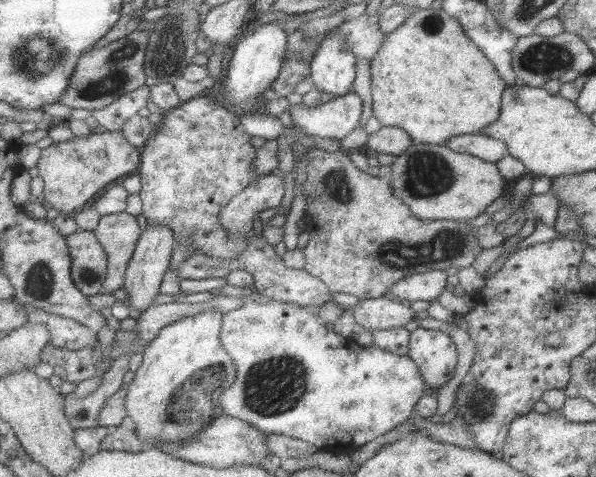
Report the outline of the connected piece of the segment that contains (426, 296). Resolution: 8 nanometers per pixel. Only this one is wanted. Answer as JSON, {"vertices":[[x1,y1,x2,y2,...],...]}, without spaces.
{"vertices":[[442,270,415,274,394,283,389,295,405,303,418,300,432,302,438,300,445,290,446,277]]}

